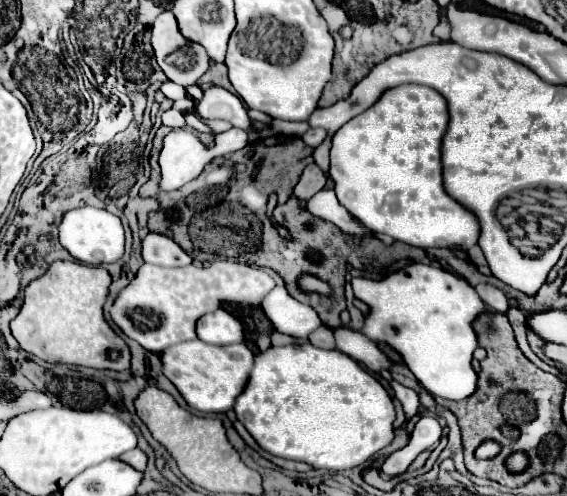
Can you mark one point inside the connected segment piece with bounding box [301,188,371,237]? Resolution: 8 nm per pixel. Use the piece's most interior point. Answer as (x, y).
(324, 204)

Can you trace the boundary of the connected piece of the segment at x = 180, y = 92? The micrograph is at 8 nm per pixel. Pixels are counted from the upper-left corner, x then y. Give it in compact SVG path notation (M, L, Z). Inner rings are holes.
M170 80L163 83L160 90L167 98L173 101L185 98L187 96L186 89L183 86L173 83Z

